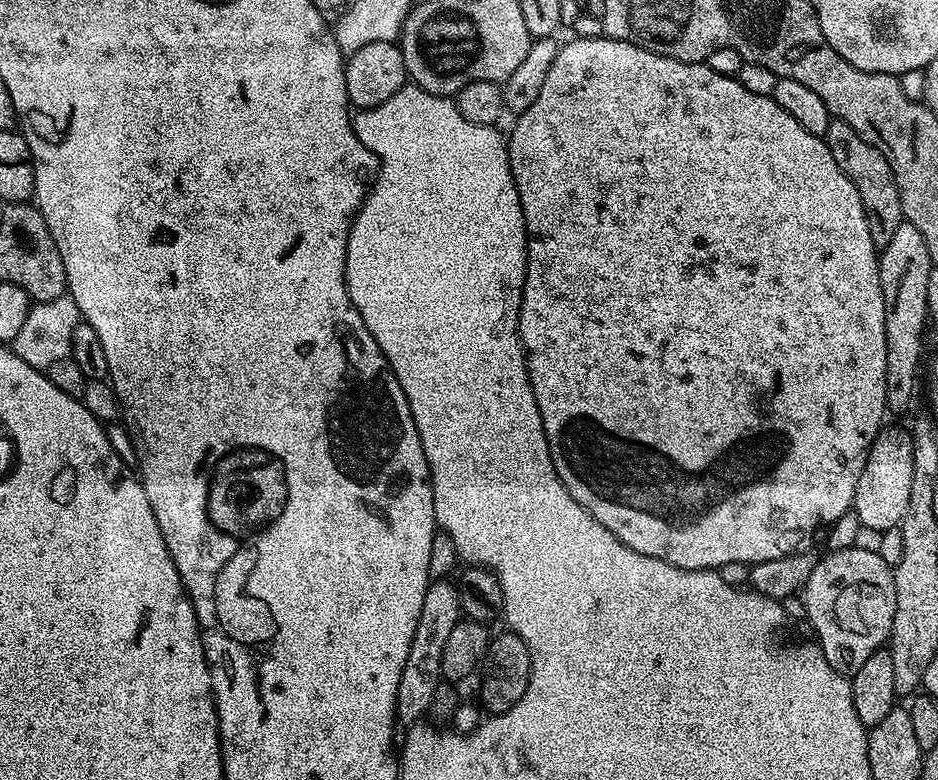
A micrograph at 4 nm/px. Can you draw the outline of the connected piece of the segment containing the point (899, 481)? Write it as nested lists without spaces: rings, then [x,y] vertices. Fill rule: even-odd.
[[[885,426],[868,451],[862,478],[858,478],[858,490],[854,494],[852,508],[858,514],[860,526],[870,527],[885,534],[891,533],[906,514],[910,502],[910,482],[914,478],[914,446],[912,433],[907,427]]]

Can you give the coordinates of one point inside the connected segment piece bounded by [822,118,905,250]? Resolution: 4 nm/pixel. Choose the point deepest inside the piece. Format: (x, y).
(873, 177)

